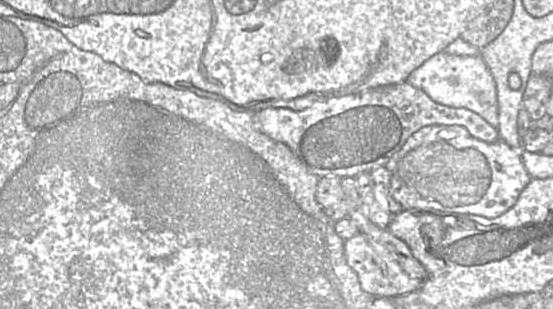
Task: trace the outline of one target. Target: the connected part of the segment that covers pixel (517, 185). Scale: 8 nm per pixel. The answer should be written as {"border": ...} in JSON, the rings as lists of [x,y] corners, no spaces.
{"border":[[[429,125],[419,129],[409,137],[385,168],[393,175],[390,194],[404,210],[470,214],[489,219],[499,217],[514,206],[523,189],[532,180],[518,150],[501,140],[495,143],[479,140],[458,125]]]}

